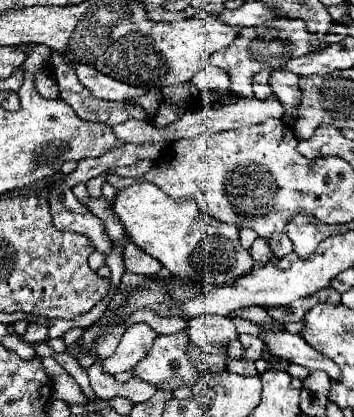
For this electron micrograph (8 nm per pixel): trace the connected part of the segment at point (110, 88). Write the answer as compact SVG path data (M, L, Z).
M73 65L79 81L99 99L105 101L127 101L127 99L137 99L145 93L149 93L149 89L145 87L133 87L133 85L125 85L121 81L115 81L113 77L103 75L101 71L93 69L91 65Z

